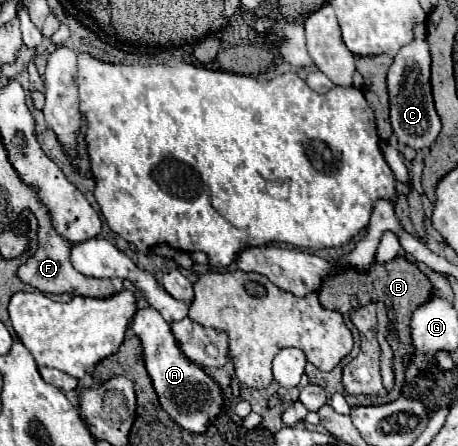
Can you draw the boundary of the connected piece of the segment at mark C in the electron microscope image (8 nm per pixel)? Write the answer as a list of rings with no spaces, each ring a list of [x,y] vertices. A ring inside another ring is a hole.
[[[425,22],[413,24],[413,40],[397,52],[387,74],[387,84],[389,84],[389,104],[391,104],[391,126],[399,142],[415,150],[431,146],[441,132],[441,120],[435,110],[433,90],[431,90],[431,52],[429,52]]]

